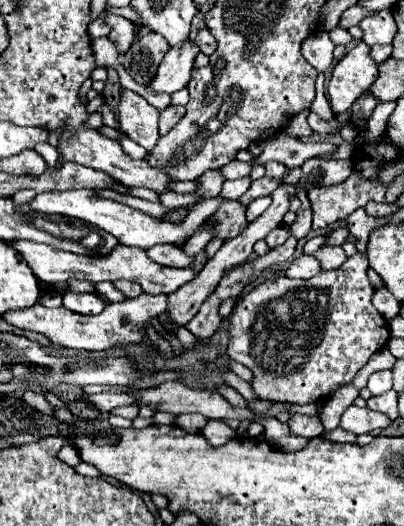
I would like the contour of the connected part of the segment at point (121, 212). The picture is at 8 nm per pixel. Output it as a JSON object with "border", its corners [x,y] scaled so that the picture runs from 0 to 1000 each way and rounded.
{"border":[[[619,337],[554,348],[554,363],[547,363],[545,375],[515,378],[515,382],[505,382],[505,386],[493,386],[468,405],[465,413],[460,413],[450,424],[441,424],[441,428],[411,424],[411,420],[396,420],[396,416],[381,416],[381,413],[371,413],[371,409],[361,409],[361,405],[351,405],[351,401],[337,401],[337,397],[317,394],[317,390],[252,378],[252,375],[243,375],[238,367],[228,367],[223,359],[178,359],[178,363],[94,367],[79,382],[69,382],[69,394],[74,394],[74,401],[84,401],[84,405],[109,405],[109,409],[163,409],[163,413],[188,413],[188,416],[198,416],[198,420],[243,428],[243,432],[252,432],[257,439],[277,443],[297,462],[322,466],[322,470],[361,473],[361,470],[391,466],[391,462],[455,466],[460,454],[465,454],[470,447],[480,447],[485,432],[495,432],[520,409],[527,409],[554,378],[594,378],[594,375],[614,363],[619,348],[624,348]]]}

